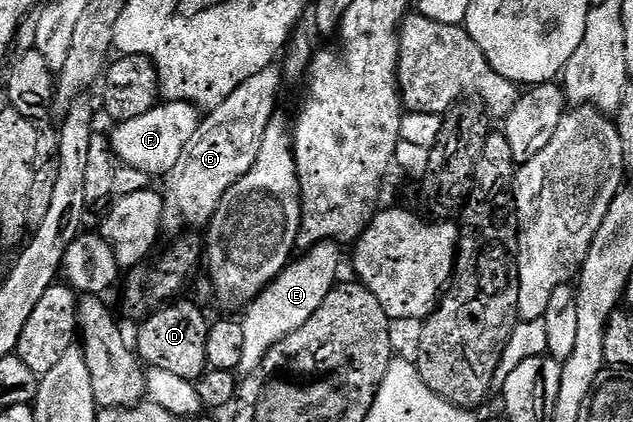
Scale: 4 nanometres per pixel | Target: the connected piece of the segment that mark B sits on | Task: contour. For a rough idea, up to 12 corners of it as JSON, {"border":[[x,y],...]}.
{"border":[[284,72],[206,112],[161,191],[164,232],[206,228],[257,161]]}

